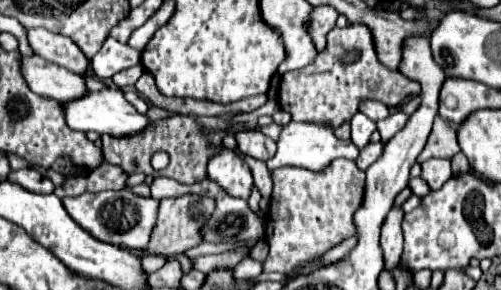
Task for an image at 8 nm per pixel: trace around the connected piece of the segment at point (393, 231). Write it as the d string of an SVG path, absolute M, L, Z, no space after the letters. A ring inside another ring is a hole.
M393 208L387 214L385 224L381 228L381 248L383 248L383 262L385 262L383 270L393 270L401 262L401 252L403 252L401 220L403 220L401 208Z

